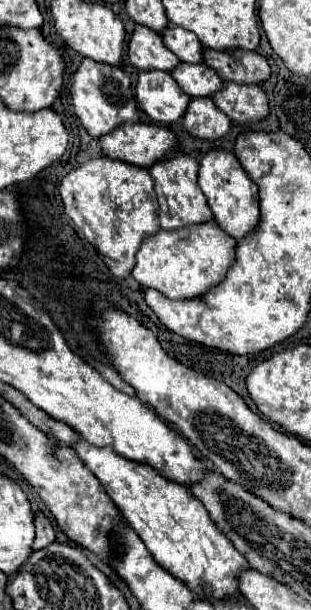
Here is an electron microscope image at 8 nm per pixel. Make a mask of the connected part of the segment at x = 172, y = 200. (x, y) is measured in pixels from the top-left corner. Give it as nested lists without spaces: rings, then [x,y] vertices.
[[[176,153],[172,159],[152,165],[150,175],[156,183],[156,195],[160,201],[160,227],[164,231],[176,231],[212,219],[212,211],[206,203],[206,197],[198,187],[198,163],[194,159],[184,153]]]

